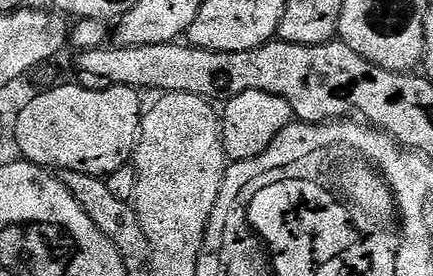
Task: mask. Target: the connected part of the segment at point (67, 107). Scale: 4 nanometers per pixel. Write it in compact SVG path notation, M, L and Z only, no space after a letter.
M70 83L61 85L58 89L49 89L46 93L41 93L38 97L33 97L21 109L21 114L17 117L17 145L21 148L20 156L24 160L32 161L34 165L48 167L53 171L70 169L71 171L83 171L92 177L106 178L109 174L119 171L119 167L130 164L137 147L137 139L141 136L141 118L143 116L143 104L141 105L142 94L130 85L111 85L100 89L85 89L82 85Z

